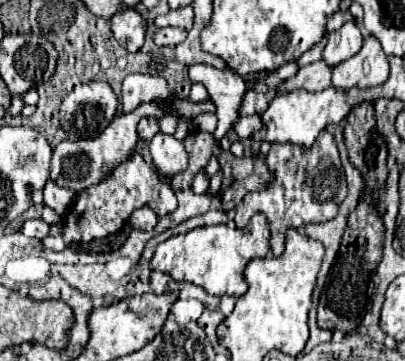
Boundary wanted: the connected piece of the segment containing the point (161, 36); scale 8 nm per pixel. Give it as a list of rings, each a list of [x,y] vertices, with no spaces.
[[[167,27],[167,29],[157,29],[153,35],[153,41],[155,45],[179,45],[185,37],[187,37],[185,29]]]

